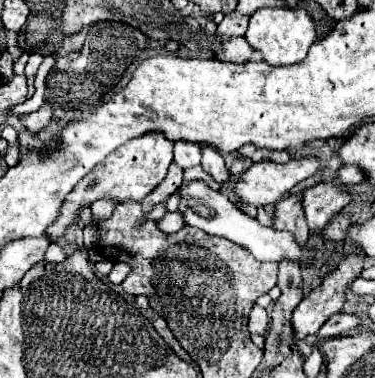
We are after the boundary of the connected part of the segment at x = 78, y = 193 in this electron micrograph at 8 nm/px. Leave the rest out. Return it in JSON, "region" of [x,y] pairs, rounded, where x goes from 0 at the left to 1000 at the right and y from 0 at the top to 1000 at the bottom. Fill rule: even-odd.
{"region":[[[429,349],[381,354],[360,370],[344,370],[328,386],[307,392],[269,434],[259,434],[221,476],[211,476],[200,487],[200,497],[184,508],[184,519],[163,540],[152,582],[125,603],[120,624],[131,635],[168,630],[179,603],[216,571],[216,550],[243,545],[253,529],[285,524],[285,529],[301,529],[301,534],[317,534],[317,540],[344,534],[344,529],[355,529],[355,534],[381,529],[440,471],[445,444],[461,429],[456,392],[461,392],[461,376],[445,370]]]}

